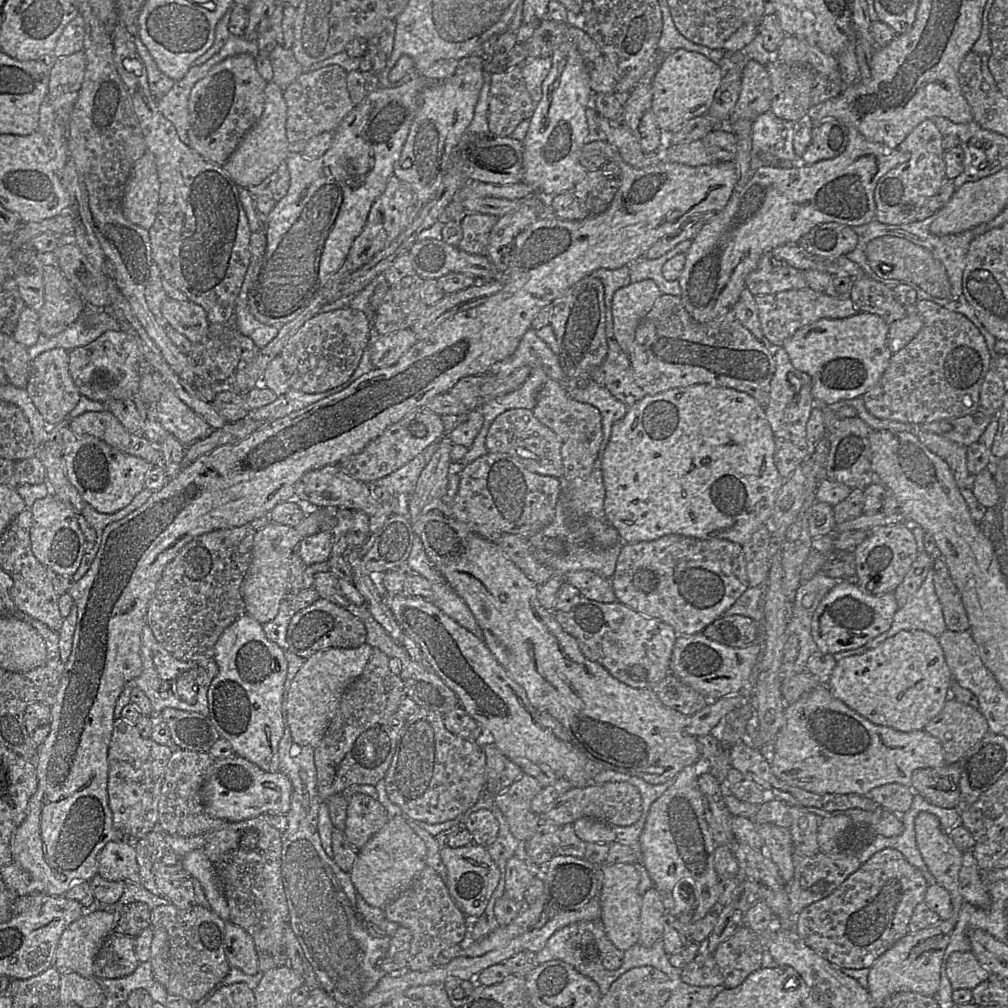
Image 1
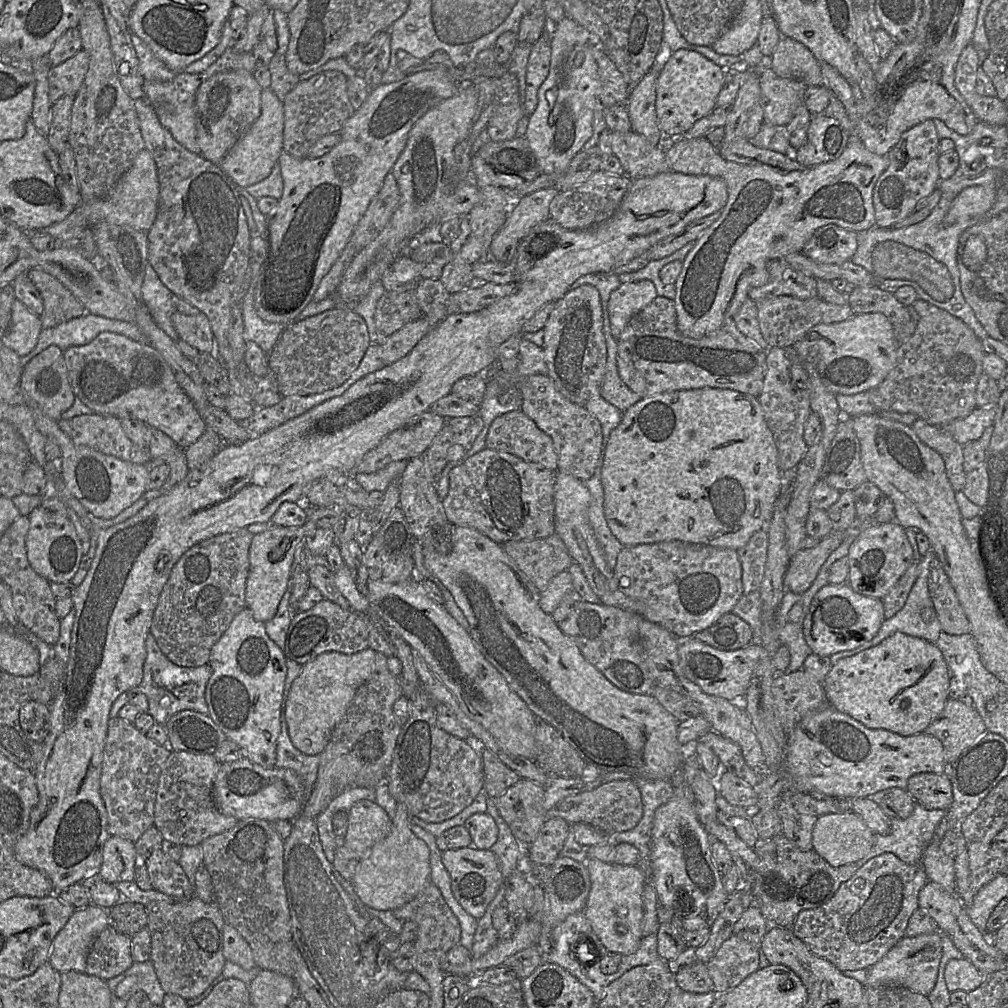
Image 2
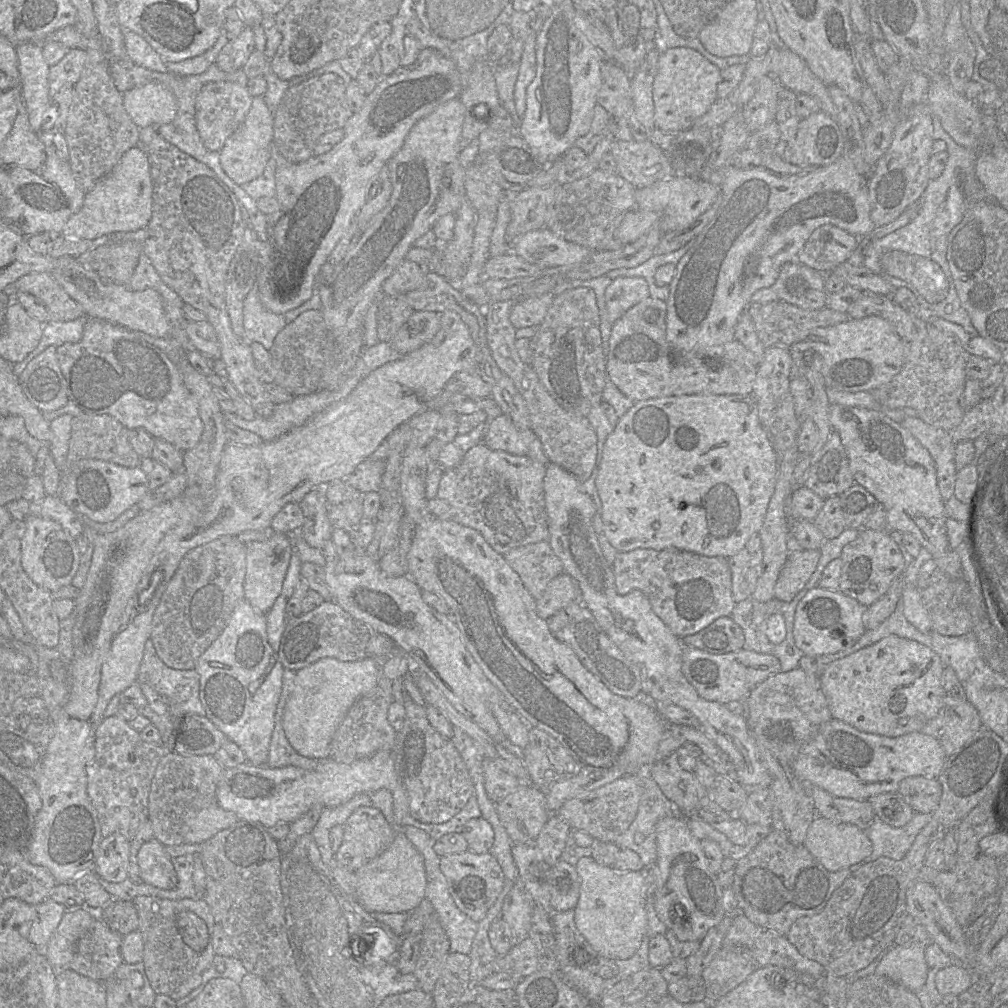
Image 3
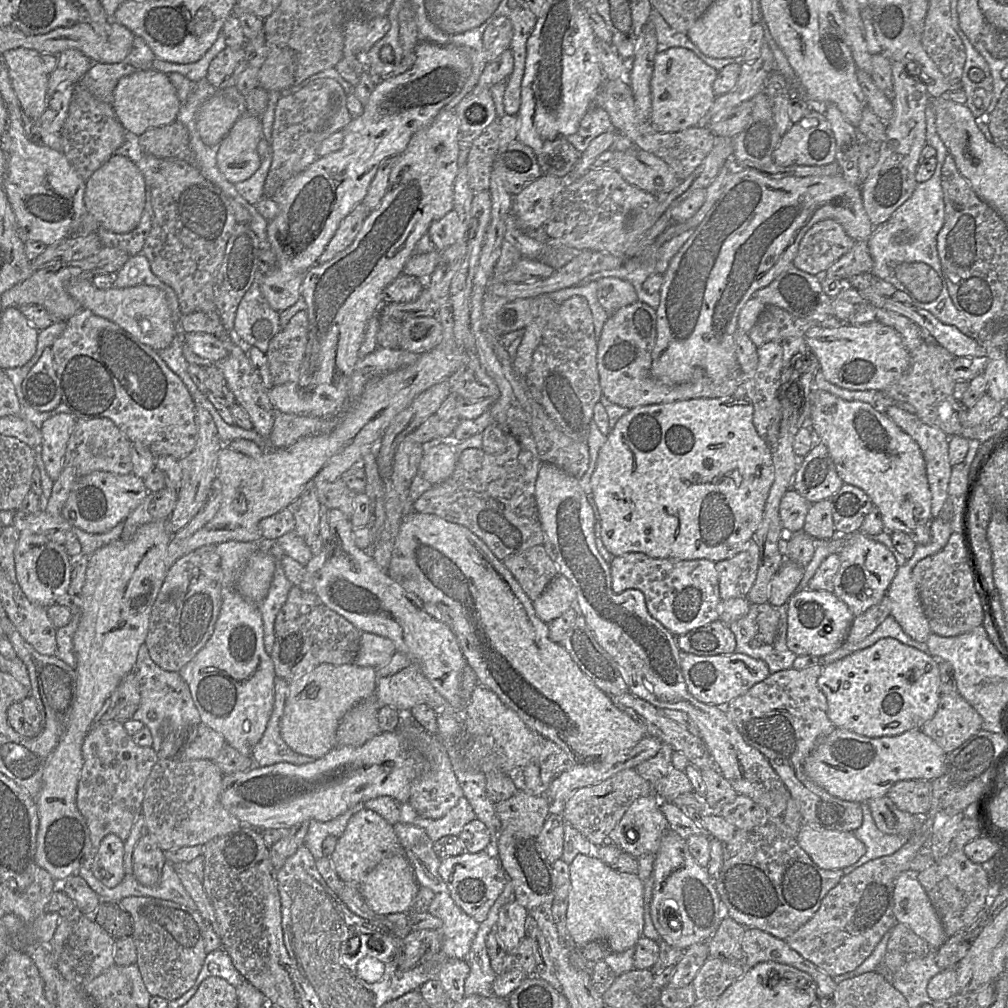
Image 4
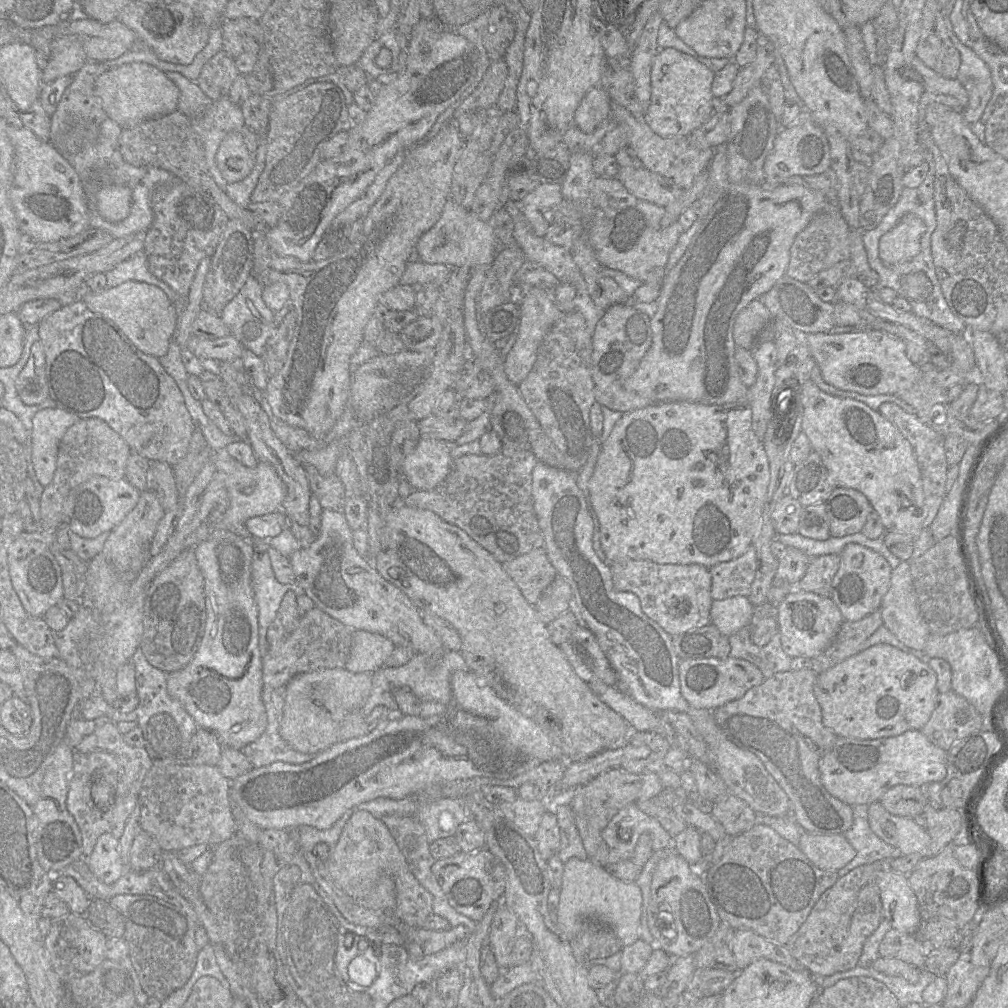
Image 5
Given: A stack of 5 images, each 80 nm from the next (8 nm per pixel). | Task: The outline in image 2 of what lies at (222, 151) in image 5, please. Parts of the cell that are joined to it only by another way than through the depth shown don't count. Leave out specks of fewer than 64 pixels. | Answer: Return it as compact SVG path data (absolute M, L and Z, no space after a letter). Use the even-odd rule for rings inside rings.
M270 88L263 89L260 116L223 158L219 164L221 169L239 187L245 188L262 181L270 174L283 152L283 129L283 101Z

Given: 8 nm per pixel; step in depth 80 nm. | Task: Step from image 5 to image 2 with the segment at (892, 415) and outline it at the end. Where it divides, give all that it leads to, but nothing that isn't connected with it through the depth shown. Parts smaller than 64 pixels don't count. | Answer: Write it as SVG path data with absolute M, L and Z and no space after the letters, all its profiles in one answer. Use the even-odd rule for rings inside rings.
M917 419L910 427L924 445L941 456L953 490L961 491L966 481L966 473L963 470L963 446L940 427L932 426L922 419Z

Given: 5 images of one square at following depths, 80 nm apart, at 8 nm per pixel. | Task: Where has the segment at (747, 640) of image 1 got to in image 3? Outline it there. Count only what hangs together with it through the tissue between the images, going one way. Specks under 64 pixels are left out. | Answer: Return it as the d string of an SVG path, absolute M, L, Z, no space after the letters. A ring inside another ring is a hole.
M731 616L720 617L703 630L679 639L685 647L714 655L741 650L745 642L743 630Z

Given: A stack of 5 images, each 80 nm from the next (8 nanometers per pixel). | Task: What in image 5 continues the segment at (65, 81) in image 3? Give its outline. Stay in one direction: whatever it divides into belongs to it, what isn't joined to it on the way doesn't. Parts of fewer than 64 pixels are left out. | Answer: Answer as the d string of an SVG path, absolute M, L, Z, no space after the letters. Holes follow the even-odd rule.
M74 37L52 40L50 59L42 72L42 83L63 76L74 76L89 61L82 44Z

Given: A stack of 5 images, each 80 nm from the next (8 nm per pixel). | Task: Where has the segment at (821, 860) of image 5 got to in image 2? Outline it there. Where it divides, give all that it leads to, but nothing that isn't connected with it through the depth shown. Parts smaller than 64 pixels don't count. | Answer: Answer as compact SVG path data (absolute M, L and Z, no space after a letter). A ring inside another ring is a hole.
M852 811L819 816L812 831L813 850L834 867L862 859L872 848L873 839L874 833L864 820Z

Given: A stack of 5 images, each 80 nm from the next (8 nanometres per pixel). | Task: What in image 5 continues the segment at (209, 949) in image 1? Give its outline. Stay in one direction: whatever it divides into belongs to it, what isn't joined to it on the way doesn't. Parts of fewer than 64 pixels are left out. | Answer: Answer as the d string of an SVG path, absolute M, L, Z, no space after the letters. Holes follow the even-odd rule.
M117 895L109 903L124 918L128 957L148 997L163 1001L185 986L200 951L195 943L198 923L181 907L150 895Z

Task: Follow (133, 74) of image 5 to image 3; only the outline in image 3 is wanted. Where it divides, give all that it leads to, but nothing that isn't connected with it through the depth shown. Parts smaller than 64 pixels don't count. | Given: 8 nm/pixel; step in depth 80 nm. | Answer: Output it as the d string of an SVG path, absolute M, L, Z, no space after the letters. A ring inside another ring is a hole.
M149 82L125 91L123 104L139 129L172 122L178 108L173 93L159 82Z

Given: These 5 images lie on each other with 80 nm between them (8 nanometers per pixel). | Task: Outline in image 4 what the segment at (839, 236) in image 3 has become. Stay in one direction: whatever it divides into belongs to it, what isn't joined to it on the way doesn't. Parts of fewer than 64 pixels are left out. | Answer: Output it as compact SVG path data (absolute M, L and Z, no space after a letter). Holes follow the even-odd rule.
M833 220L815 224L802 238L793 265L808 274L822 276L855 245Z

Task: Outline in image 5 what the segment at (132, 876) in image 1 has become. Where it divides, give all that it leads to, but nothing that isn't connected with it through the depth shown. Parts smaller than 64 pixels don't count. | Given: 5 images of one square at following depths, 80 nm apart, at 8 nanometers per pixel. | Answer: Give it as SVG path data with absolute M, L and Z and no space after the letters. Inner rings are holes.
M110 833L102 834L88 859L88 867L101 882L116 882L126 870L121 859L119 839Z

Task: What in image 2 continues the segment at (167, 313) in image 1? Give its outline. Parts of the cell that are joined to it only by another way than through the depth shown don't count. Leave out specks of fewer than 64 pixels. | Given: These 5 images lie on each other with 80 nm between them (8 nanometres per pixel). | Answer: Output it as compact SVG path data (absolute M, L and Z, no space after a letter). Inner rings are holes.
M174 311L171 320L179 339L196 348L199 353L214 353L214 335L205 314L186 315Z

